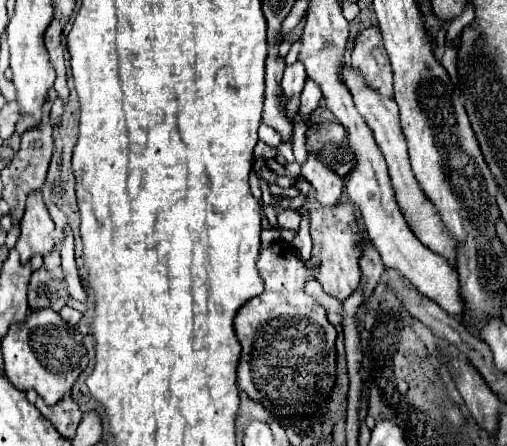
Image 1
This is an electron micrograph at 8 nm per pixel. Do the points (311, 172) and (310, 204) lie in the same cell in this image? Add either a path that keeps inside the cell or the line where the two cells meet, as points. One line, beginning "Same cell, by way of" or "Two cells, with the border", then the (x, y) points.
Two cells, with the border (298, 178), (304, 179), (306, 182), (309, 182), (309, 185), (313, 186), (317, 203), (325, 209), (334, 209), (334, 206), (339, 206), (341, 203)

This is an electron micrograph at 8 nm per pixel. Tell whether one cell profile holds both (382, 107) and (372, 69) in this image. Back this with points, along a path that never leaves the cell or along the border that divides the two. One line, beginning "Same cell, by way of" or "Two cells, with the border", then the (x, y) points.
Two cells, with the border (351, 64), (364, 75), (364, 78), (367, 79), (368, 86), (371, 86), (374, 90), (379, 91), (379, 93), (383, 94), (383, 96), (393, 98)

